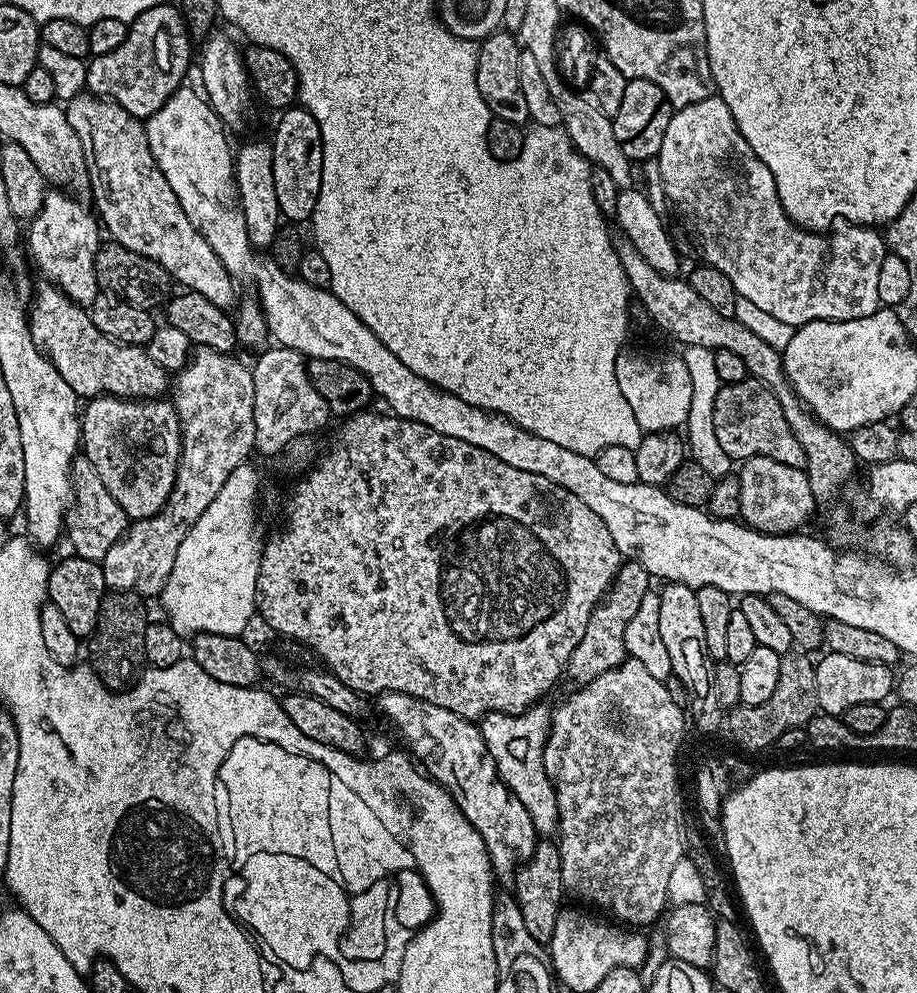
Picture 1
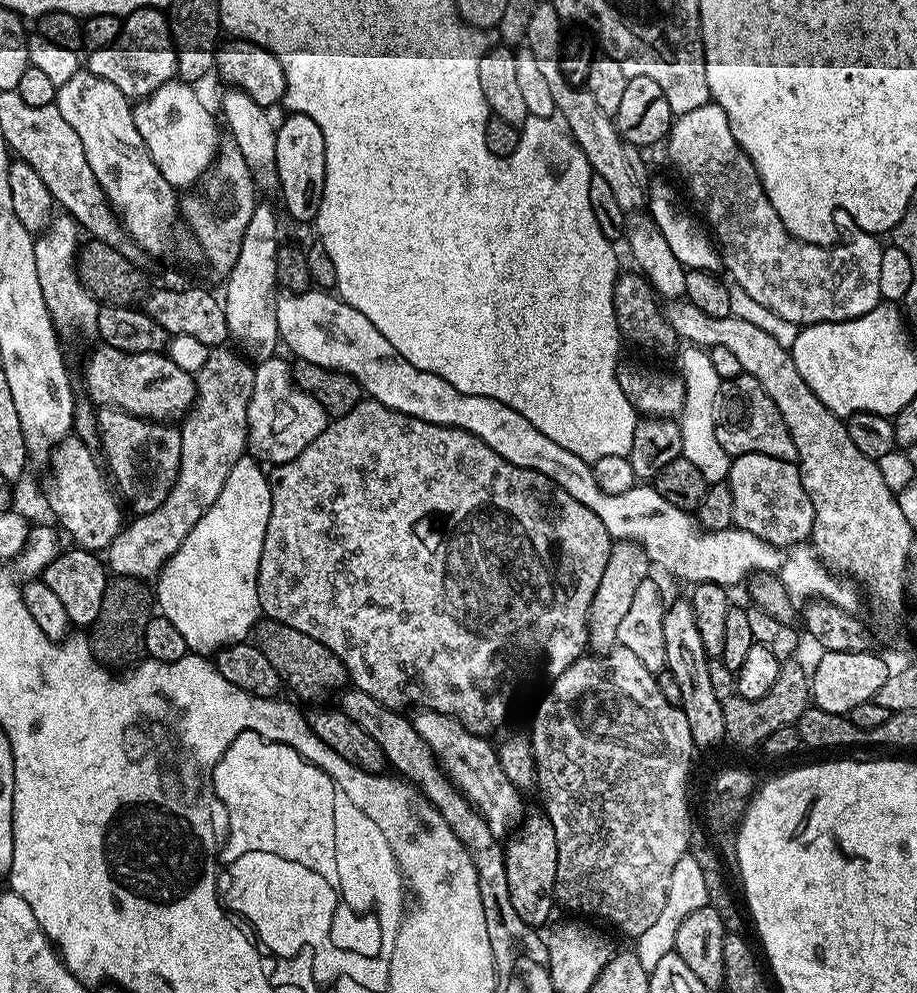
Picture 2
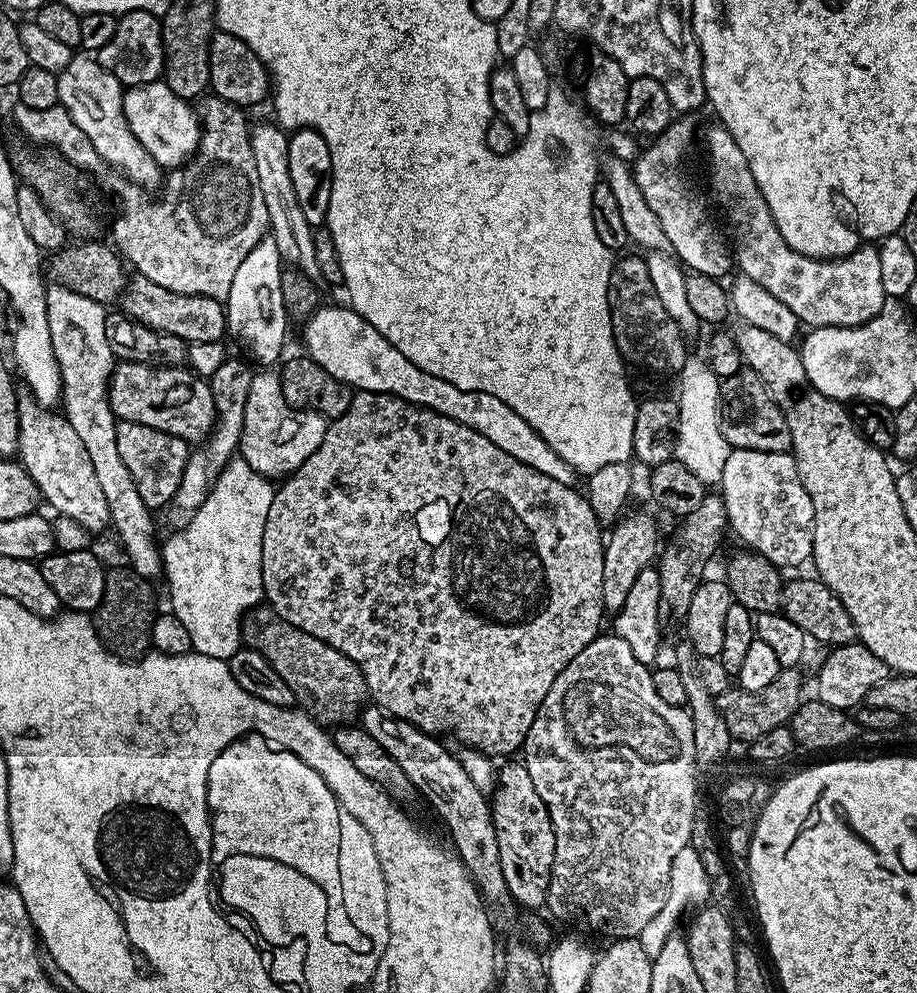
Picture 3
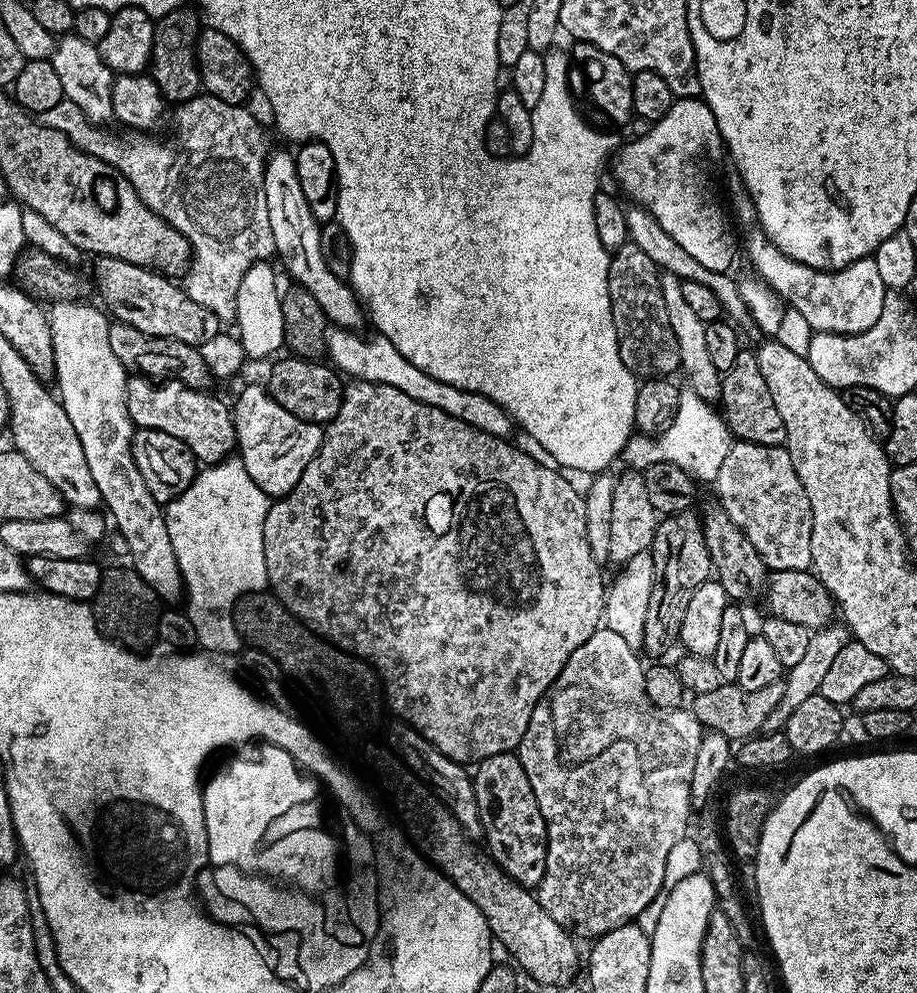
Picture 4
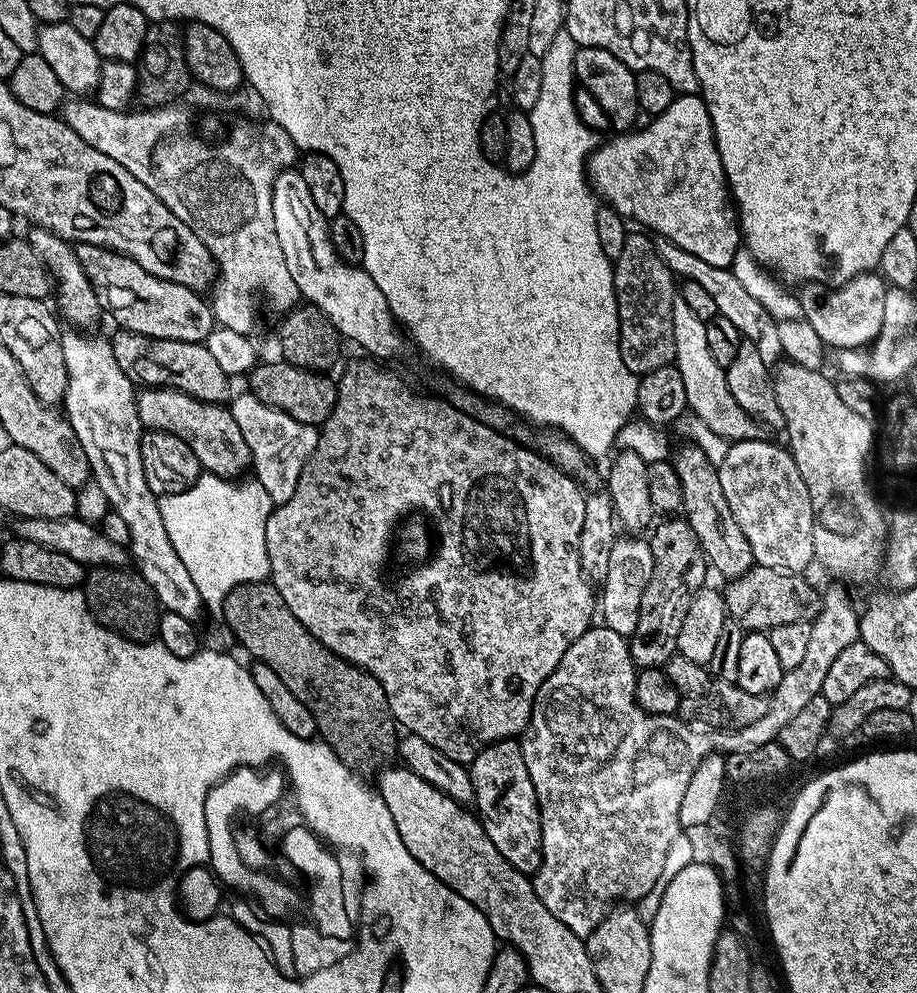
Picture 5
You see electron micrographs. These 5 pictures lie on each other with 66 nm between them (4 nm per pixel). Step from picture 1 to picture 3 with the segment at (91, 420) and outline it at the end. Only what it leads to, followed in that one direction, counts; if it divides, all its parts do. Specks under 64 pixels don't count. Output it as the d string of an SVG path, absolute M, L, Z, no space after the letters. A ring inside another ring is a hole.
M120 422L116 425L116 442L118 454L122 456L122 462L126 464L130 478L134 478L134 486L138 486L142 502L146 502L146 506L153 510L171 505L174 494L182 482L182 470L186 470L189 441L166 434L162 430L154 430L150 426Z

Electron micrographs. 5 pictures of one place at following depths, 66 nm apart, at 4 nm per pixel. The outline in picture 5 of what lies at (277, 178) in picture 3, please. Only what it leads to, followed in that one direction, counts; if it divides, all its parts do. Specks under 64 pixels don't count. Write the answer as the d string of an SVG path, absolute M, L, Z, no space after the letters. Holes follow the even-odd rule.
M283 170L277 174L276 181L273 184L273 210L274 210L274 230L278 230L278 242L282 246L282 254L286 258L286 270L290 270L290 278L294 278L294 286L298 286L301 297L307 303L318 306L318 310L322 310L322 314L326 314L326 318L330 318L330 322L340 332L341 337L345 341L353 340L360 348L365 348L367 355L372 358L380 358L376 356L392 356L400 348L401 329L398 327L396 320L392 317L390 306L386 302L386 298L382 294L382 290L378 290L378 286L374 286L374 280L370 278L370 274L364 271L363 267L349 264L347 260L342 259L334 250L334 246L328 237L328 220L318 210L318 206L314 206L314 198L310 198L310 190L306 190L306 178L302 178L299 170Z

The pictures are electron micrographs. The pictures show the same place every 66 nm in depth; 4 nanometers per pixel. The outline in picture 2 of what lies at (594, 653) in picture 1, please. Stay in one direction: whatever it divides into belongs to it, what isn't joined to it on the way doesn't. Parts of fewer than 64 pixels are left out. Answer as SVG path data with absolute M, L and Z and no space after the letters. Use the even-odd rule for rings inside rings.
M629 540L613 543L610 558L606 562L606 574L598 582L598 590L594 590L594 602L590 602L588 615L588 648L593 653L603 654L612 651L618 644L618 626L638 591L642 581L649 579L650 561L643 544L635 544Z

